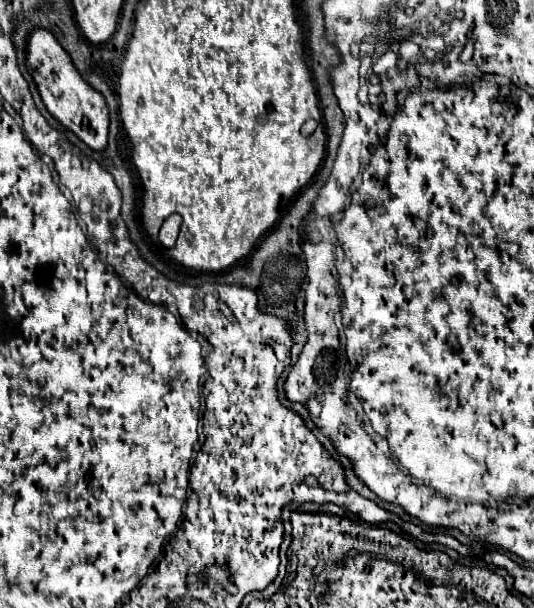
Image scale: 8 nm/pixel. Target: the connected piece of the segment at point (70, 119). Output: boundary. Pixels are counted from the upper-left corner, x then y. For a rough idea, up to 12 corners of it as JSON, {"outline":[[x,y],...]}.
{"outline":[[47,30],[27,66],[53,118],[103,152],[109,108]]}

